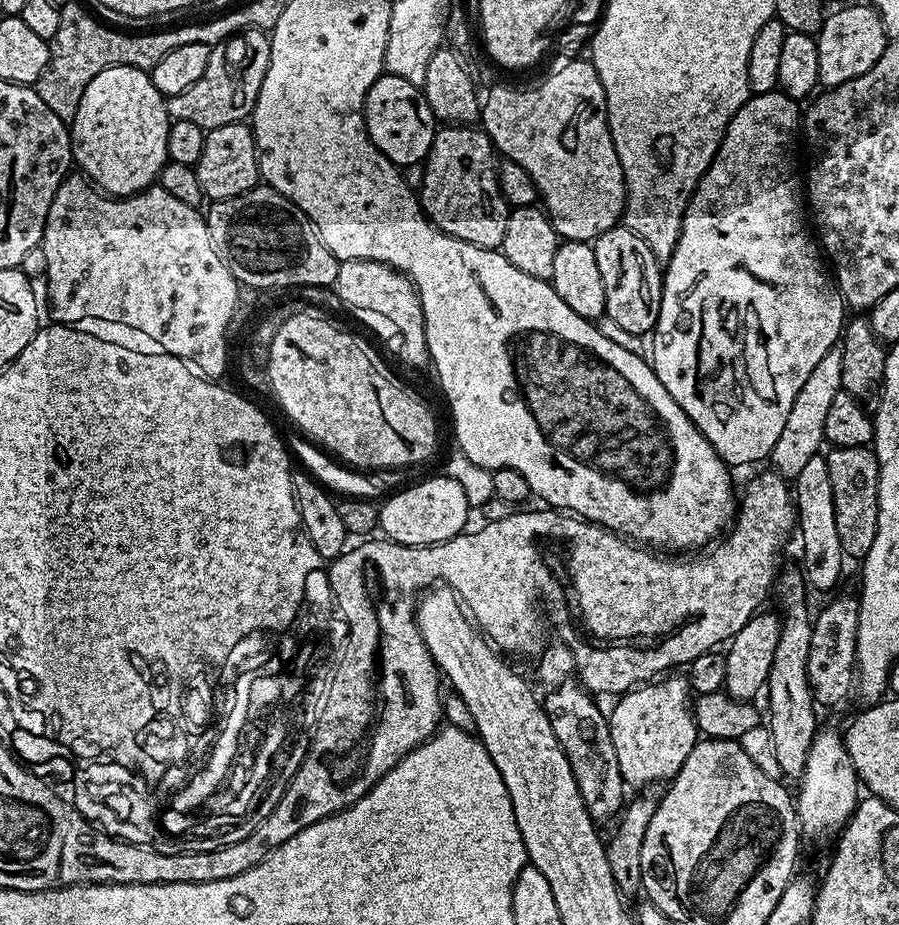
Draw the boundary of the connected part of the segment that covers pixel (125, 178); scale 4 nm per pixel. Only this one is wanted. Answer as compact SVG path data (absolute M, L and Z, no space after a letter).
M114 66L110 70L102 70L90 82L90 86L86 86L86 90L82 94L82 98L78 102L78 110L74 114L70 125L70 135L72 137L72 158L78 165L79 171L95 187L99 188L101 192L115 196L117 198L122 196L132 196L135 192L143 192L145 188L153 187L157 183L159 174L163 170L165 164L168 163L168 126L170 117L168 115L168 106L165 97L160 95L160 92L154 86L151 75L149 73L131 68L130 66Z

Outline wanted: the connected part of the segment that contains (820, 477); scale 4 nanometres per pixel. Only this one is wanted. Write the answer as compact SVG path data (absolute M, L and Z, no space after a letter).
M820 454L810 458L810 462L806 462L806 467L802 469L798 484L798 528L804 531L803 567L806 569L806 580L813 589L832 588L840 580L846 557L842 542L838 542L838 522L834 522L834 490L830 487L827 459Z

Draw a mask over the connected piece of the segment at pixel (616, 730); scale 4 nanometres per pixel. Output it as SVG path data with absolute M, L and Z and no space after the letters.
M680 674L645 683L623 693L617 699L620 701L613 706L612 713L607 713L611 741L618 754L618 766L625 785L671 781L698 743L696 719L692 717L693 701L690 696L688 700L689 681L683 675L676 675Z

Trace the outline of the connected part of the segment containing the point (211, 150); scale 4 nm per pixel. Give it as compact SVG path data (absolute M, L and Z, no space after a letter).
M230 122L230 126L218 126L207 129L204 133L204 145L198 162L194 165L198 174L198 182L202 182L202 190L209 201L215 202L234 198L238 194L246 194L261 183L260 153L256 151L256 135L248 122Z

